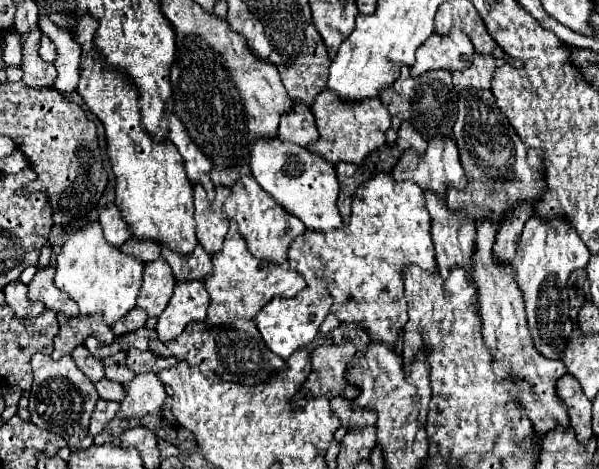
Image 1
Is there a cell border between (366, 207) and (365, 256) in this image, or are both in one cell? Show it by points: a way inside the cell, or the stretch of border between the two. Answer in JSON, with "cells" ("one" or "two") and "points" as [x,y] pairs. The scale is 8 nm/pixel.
{"cells":"one","points":[[364,232]]}

